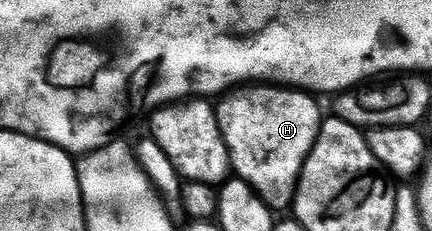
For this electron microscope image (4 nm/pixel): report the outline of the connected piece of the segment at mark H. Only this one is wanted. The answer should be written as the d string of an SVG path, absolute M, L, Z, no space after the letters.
M258 83L251 89L254 89L251 93L238 91L223 96L219 100L223 101L216 105L222 138L230 152L230 168L237 180L246 181L258 192L270 210L289 210L294 203L304 163L318 138L324 114L309 92L275 87L269 83Z

